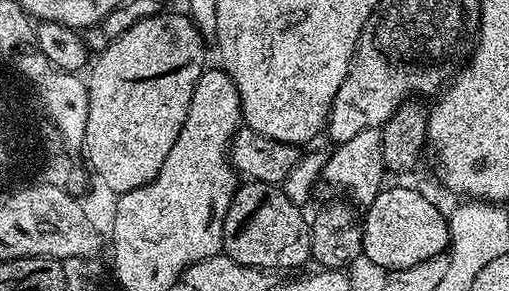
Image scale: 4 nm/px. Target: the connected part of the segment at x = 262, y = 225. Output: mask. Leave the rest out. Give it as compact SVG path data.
M245 180L237 188L234 199L230 203L230 211L226 211L223 252L238 263L250 267L262 267L273 271L300 269L304 264L312 261L311 227L309 218L304 218L304 212L301 206L295 205L286 197L280 185Z

